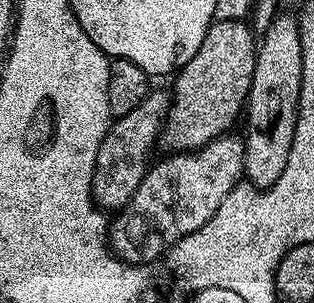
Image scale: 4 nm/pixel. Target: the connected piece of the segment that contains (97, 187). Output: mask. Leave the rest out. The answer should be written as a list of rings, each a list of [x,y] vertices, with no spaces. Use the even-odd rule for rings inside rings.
[[[153,89],[147,97],[143,97],[143,101],[139,101],[139,105],[135,105],[135,109],[131,109],[131,113],[116,116],[110,122],[109,132],[103,137],[103,145],[99,145],[99,157],[95,157],[91,181],[93,199],[102,211],[116,213],[127,205],[127,201],[131,201],[131,197],[135,197],[135,189],[139,189],[145,172],[151,166],[153,150],[159,147],[165,112],[169,110],[170,102],[168,90]]]

